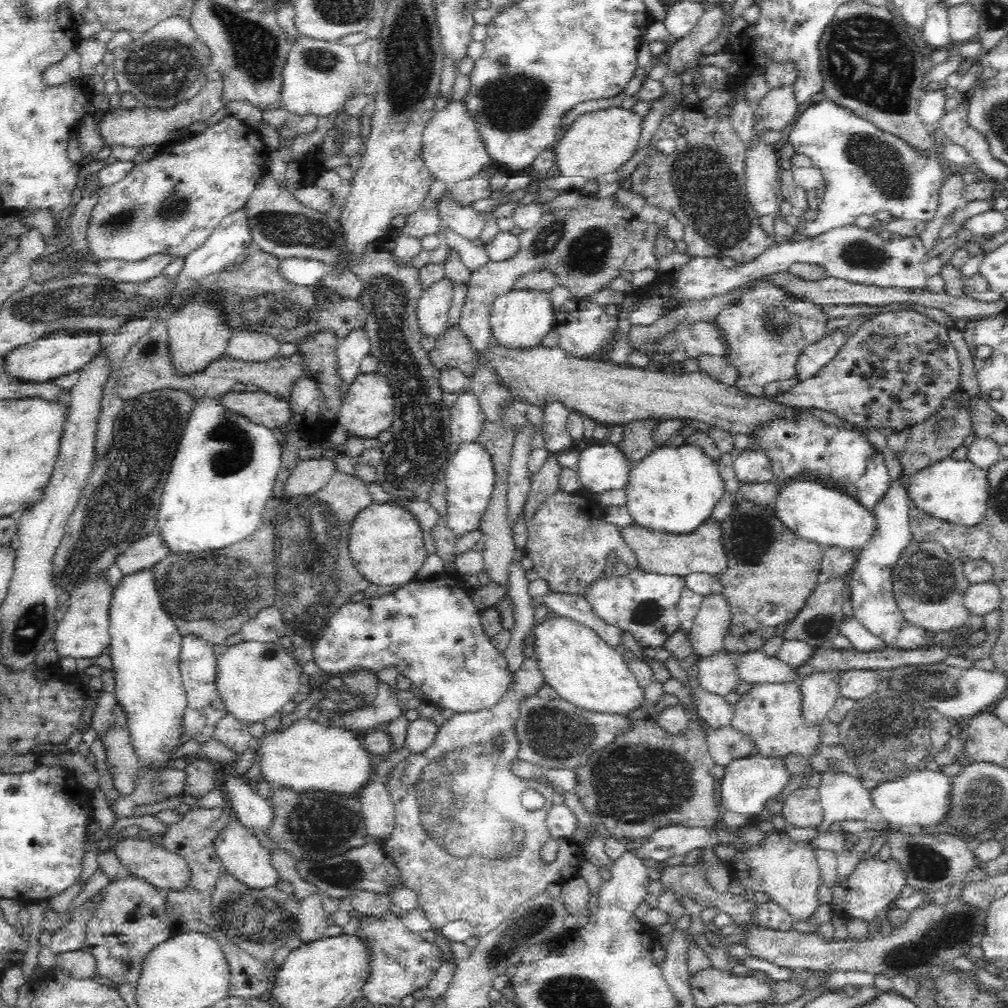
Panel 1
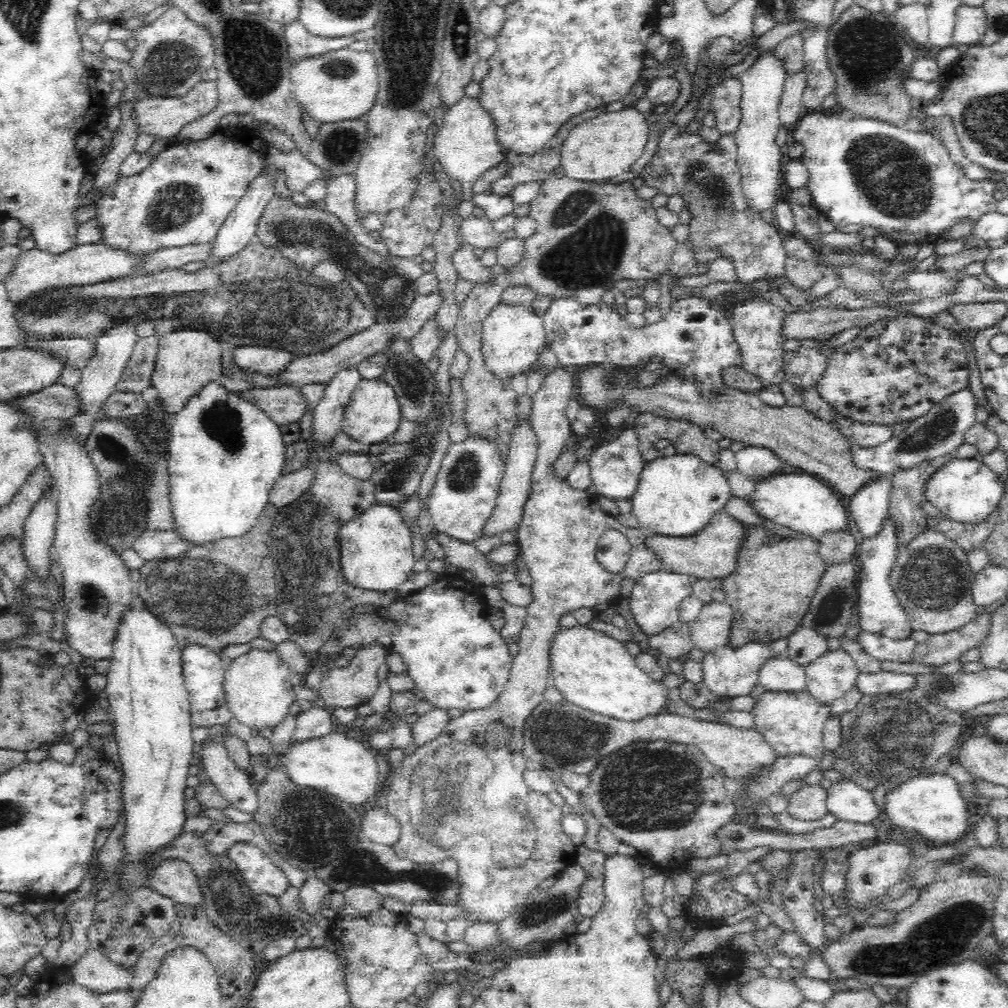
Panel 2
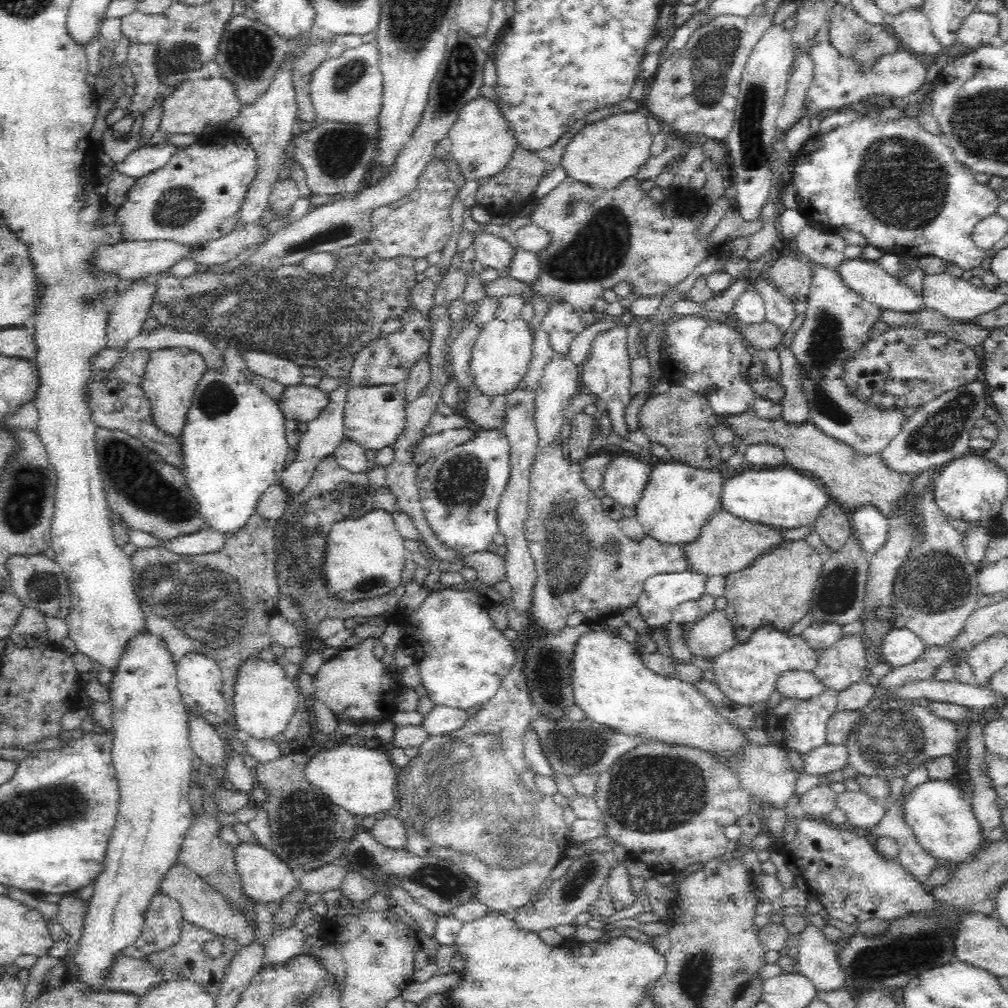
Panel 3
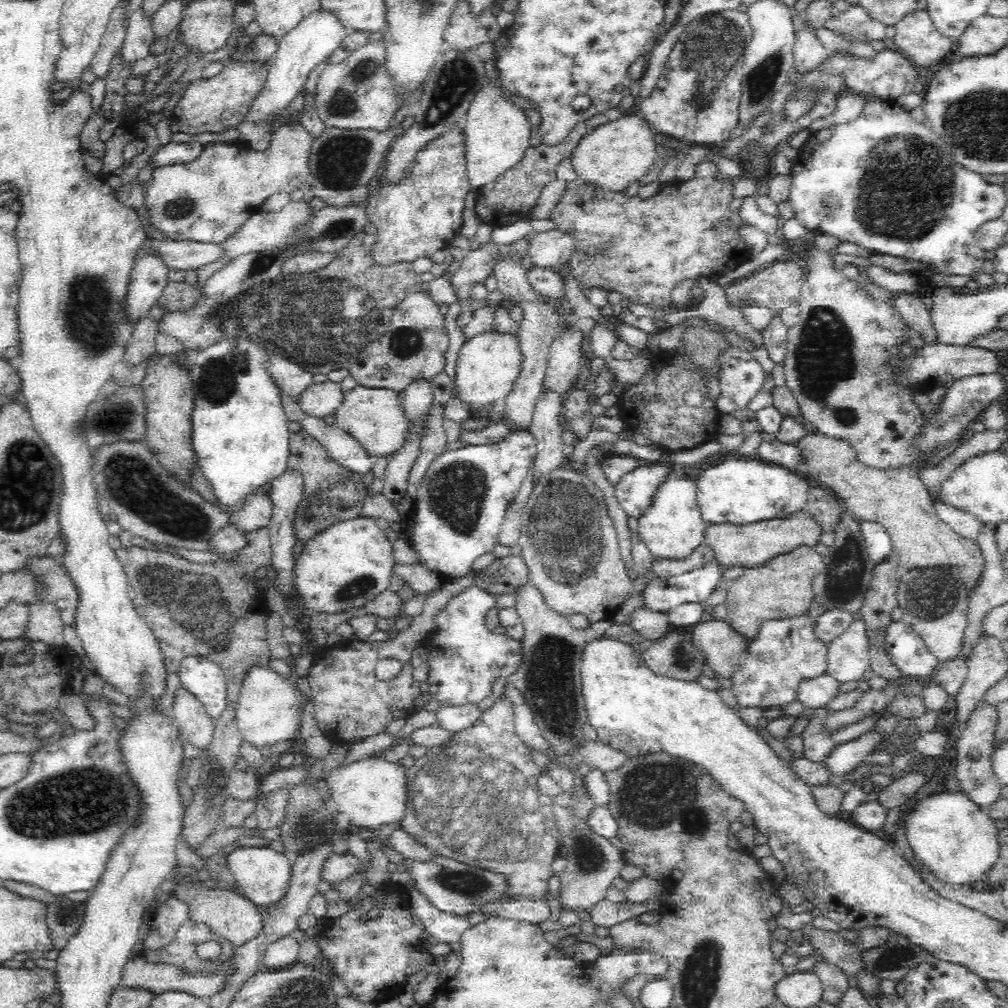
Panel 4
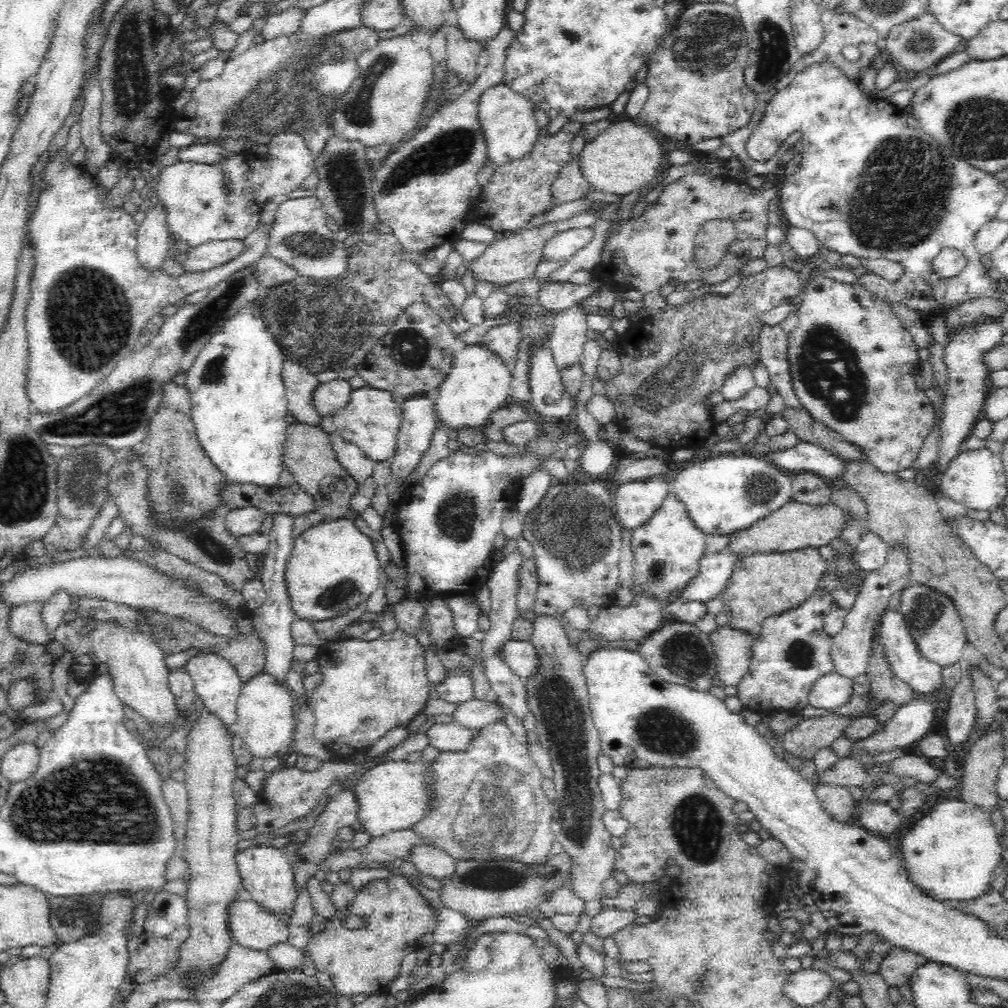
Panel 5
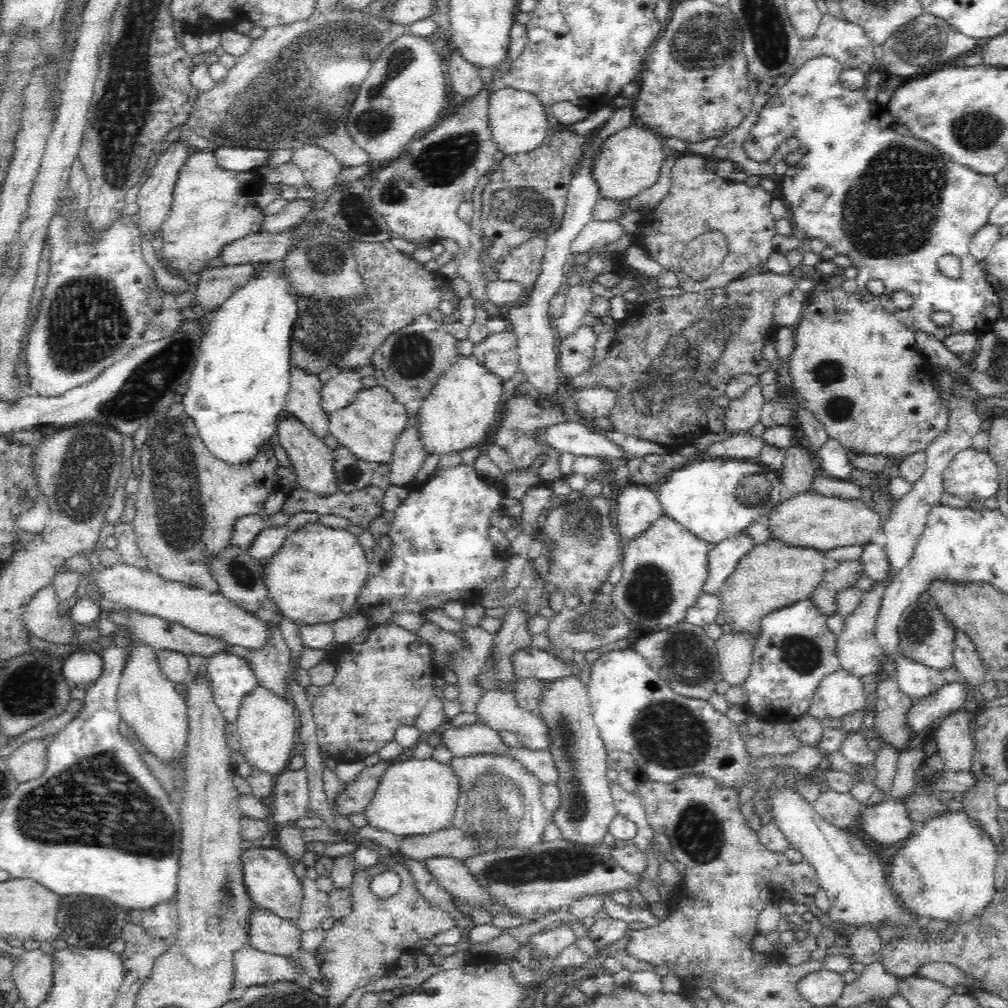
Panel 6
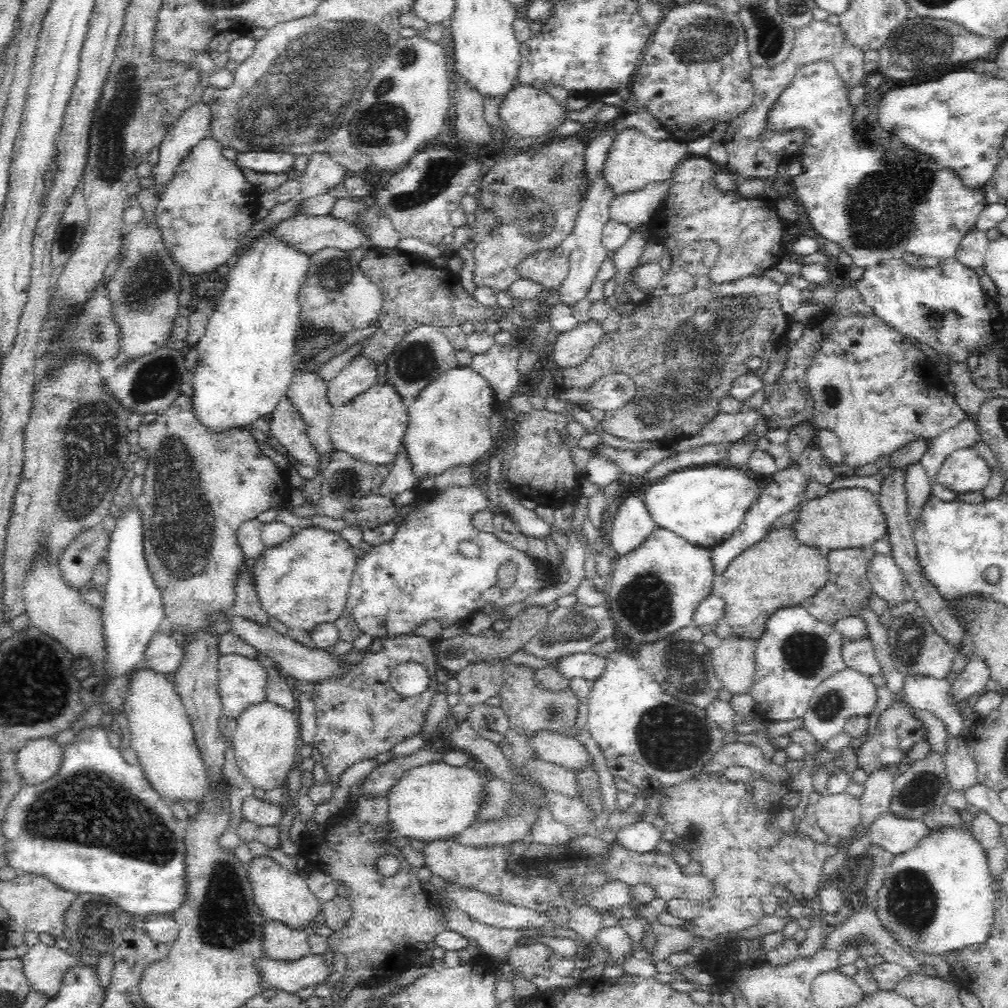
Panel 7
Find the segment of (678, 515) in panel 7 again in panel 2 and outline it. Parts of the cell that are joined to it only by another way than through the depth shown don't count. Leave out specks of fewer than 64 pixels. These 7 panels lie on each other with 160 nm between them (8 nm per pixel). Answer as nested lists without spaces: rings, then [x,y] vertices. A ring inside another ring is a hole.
[[[783,470],[777,476],[754,480],[753,491],[745,501],[760,518],[815,540],[824,534],[824,531],[850,527],[848,515],[833,490],[813,475],[801,471]]]

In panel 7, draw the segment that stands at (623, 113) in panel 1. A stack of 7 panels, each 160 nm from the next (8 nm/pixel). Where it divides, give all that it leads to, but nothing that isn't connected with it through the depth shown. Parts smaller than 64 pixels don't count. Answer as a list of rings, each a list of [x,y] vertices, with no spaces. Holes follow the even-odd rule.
[[[629,127],[615,136],[603,165],[602,176],[616,195],[638,192],[651,185],[670,182],[676,168],[690,156],[686,143],[678,143],[670,138],[653,140],[642,131]]]

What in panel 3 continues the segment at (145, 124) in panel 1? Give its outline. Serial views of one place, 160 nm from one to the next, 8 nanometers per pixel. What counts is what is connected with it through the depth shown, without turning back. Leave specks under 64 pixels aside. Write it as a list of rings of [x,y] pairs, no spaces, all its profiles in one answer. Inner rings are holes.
[[[224,76],[184,81],[172,94],[166,96],[159,130],[167,136],[173,134],[201,136],[206,126],[222,129],[239,115],[243,105],[240,97],[236,95],[236,85]]]

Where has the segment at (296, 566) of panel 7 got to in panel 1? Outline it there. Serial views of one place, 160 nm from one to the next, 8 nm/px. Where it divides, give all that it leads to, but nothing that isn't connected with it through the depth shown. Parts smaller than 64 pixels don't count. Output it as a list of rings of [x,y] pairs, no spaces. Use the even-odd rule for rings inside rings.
[[[392,503],[371,504],[352,521],[347,549],[354,570],[369,584],[406,585],[416,580],[418,570],[429,555],[423,542],[423,530],[408,509]]]

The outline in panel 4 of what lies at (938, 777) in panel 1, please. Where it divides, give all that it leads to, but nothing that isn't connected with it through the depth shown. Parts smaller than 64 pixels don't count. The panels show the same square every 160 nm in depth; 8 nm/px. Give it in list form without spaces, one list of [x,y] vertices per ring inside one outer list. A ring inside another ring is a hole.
[[[942,792],[924,796],[914,807],[905,820],[908,844],[915,858],[941,884],[956,886],[959,890],[966,889],[975,882],[984,881],[988,870],[996,864],[1000,854],[998,831],[995,820],[990,817],[986,808],[972,801],[964,792]]]

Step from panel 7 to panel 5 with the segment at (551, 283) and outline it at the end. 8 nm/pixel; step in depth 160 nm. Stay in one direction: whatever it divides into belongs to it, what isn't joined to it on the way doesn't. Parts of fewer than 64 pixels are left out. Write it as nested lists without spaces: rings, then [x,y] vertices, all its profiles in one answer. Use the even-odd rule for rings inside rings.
[[[544,224],[539,228],[524,230],[520,234],[509,234],[497,237],[487,246],[484,254],[472,262],[468,268],[476,278],[501,285],[502,287],[512,282],[524,282],[528,278],[534,278],[536,266],[544,259],[544,246],[550,238],[557,234],[557,227],[554,224]]]

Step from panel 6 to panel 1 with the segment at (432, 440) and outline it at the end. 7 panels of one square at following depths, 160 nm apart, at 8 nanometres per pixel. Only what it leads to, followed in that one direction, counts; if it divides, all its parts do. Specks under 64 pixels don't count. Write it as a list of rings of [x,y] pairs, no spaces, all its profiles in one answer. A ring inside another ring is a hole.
[[[511,291],[498,297],[493,302],[489,314],[491,344],[503,350],[530,350],[534,346],[542,345],[546,334],[553,330],[553,309],[549,293]]]

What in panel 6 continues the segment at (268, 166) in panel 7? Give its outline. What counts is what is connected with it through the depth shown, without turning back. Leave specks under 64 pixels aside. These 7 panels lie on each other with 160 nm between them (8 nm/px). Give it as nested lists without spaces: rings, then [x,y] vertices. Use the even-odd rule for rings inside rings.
[[[220,146],[214,152],[218,165],[234,173],[251,173],[264,167],[272,154],[268,150],[227,148]]]

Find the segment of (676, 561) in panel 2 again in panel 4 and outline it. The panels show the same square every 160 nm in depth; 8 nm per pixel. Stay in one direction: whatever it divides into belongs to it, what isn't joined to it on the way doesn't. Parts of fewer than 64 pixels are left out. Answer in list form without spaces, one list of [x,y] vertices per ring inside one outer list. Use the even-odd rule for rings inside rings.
[[[806,508],[795,510],[788,516],[760,522],[753,522],[744,526],[731,524],[716,524],[707,526],[704,542],[712,547],[714,558],[724,569],[731,567],[759,567],[763,562],[775,556],[786,554],[798,546],[814,547],[821,541],[820,534],[823,526],[818,519],[814,519]]]

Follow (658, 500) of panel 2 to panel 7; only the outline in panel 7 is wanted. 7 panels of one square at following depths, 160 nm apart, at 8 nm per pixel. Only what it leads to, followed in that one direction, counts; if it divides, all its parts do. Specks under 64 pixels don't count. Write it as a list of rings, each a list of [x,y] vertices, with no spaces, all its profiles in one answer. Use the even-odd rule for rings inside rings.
[[[655,528],[648,538],[624,558],[617,558],[611,565],[608,585],[604,590],[606,607],[615,632],[626,636],[630,644],[639,648],[651,643],[660,643],[664,638],[693,624],[693,617],[702,600],[713,594],[715,578],[711,548],[689,545],[683,538]]]

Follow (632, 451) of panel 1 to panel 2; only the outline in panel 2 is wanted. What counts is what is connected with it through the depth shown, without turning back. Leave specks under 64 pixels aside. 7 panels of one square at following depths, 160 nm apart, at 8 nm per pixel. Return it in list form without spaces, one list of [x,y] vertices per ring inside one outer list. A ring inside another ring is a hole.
[[[646,411],[639,413],[638,418],[636,418],[635,430],[636,433],[638,433],[639,450],[647,462],[654,458],[655,453],[652,450],[652,444],[656,443],[661,438],[662,440],[670,440],[670,444],[676,448],[676,454],[678,456],[690,454],[708,466],[716,467],[719,462],[721,448],[718,443],[707,438],[702,427],[693,425],[688,421],[663,418],[659,416],[658,413]]]

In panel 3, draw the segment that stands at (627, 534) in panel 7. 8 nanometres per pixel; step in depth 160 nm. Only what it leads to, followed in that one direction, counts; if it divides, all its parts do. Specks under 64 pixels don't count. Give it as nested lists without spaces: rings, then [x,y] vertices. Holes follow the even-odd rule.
[[[614,454],[614,462],[604,472],[601,486],[606,496],[610,496],[626,508],[632,508],[640,500],[650,481],[650,464],[633,458],[629,454]]]

